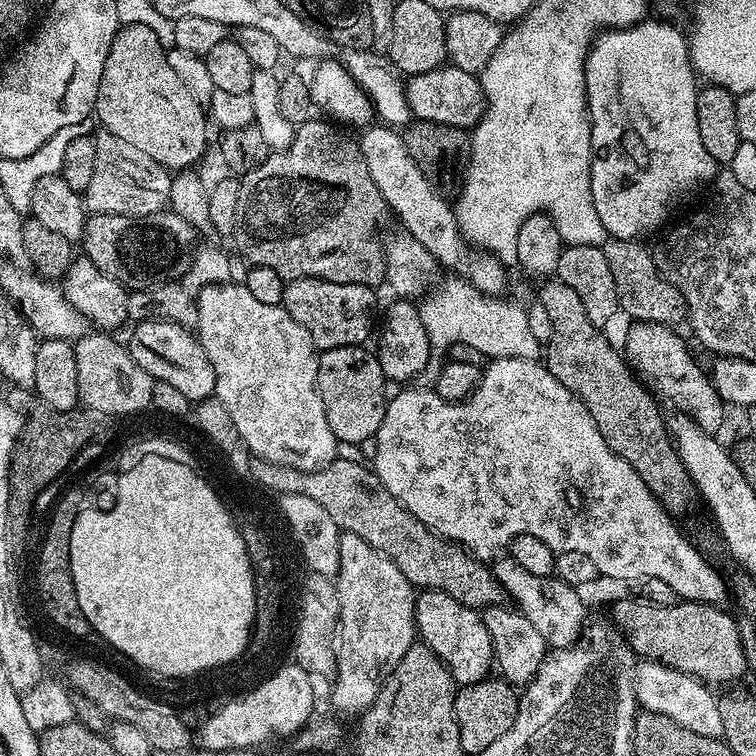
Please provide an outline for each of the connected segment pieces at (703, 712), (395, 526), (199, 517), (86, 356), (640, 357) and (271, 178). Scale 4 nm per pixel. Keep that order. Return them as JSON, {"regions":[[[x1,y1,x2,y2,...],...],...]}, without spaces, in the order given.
{"regions":[[[646,658,639,662,634,683,637,703,643,711,663,714,666,718,671,718,683,727,706,737,723,737,719,699,699,677,688,675,678,668,658,663,656,660]],[[337,458,332,461,327,468,320,468,317,472,303,472,290,466,281,464,271,464,269,460,263,460,260,465,255,467,255,476,258,481,264,480,265,484,271,484,272,491,286,491,290,494,306,494,306,498,314,498,318,506,330,514,334,524,340,527,341,531,354,533,370,546,376,548,380,553,393,560,394,564,400,568,402,574,416,588,428,589,445,593,455,601,461,602,467,608,483,610,491,606,502,606,507,603,508,595,502,585,493,575,493,569,485,562,476,559,475,555,464,548,463,545,445,539,437,535,408,511,382,486,375,471,364,464,359,464,356,460,343,460]],[[144,460,144,464,136,468,136,472,128,472,128,476,124,476,124,484,120,488,120,508,116,508,116,512,87,512,75,517,71,524,72,544,69,554,70,564,76,568,76,602,84,607,84,612,90,617,88,624,101,632,100,640,104,644,113,644,138,667,145,668,148,672,157,672,157,677,160,678,187,678,209,670,220,670,245,655,256,616,252,563,244,539,240,537,237,521,226,514,220,504,216,504,214,497,199,483,197,476,188,472,188,468,180,468,180,464,172,464,168,460]],[[91,331,82,339,75,341,76,361,78,362,78,404,90,406,93,409,101,409,103,412,127,412,133,408,140,408,145,400,148,400,148,377,144,376,146,370,134,362,132,353,123,343,115,340,115,335,103,334,99,331]],[[636,322,633,325,628,332,628,337,624,340,624,348,622,344,622,352,627,363,638,369,639,379,661,401,669,400,676,407,673,409,677,413,698,422,702,430,713,434,719,433,719,428,724,424,726,405,720,399,716,387,712,385,711,375,705,369,704,372,700,369,700,364,692,357,687,342,676,333,679,331,666,324]],[[311,118,305,124,299,125,294,134,294,142,290,142,288,148,280,152,272,152,266,158,266,162,262,162,254,170,243,173,240,185,240,215,238,227,234,232,234,240,240,243,240,252,249,260,247,262,249,265,270,266,270,270,277,272,285,282,297,280,303,276,317,276,318,279,326,282,376,286,379,280,385,279,388,270,388,263,384,257,386,240,385,237,380,237,380,223,384,220,384,212,386,216,386,205,378,186,374,186,374,178,370,178,370,170,366,170,366,158,362,154,359,143,353,137,351,140,346,133,339,132,340,128,335,123,321,119]]]}

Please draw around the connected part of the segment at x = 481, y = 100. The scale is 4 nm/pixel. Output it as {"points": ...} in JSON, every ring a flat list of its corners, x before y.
{"points":[[451,62,426,74,414,74,407,77,404,93,413,117,428,122,442,122,446,126,471,130,484,116,486,97,484,88,473,73,455,68]]}

